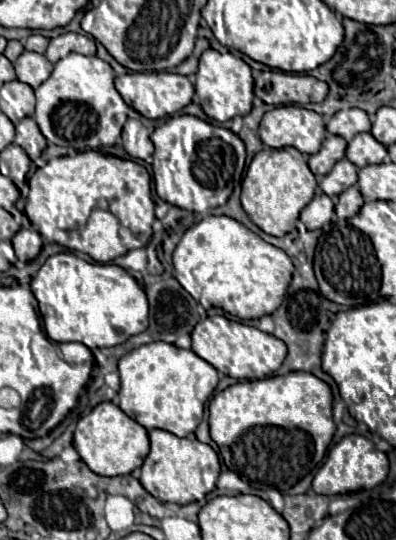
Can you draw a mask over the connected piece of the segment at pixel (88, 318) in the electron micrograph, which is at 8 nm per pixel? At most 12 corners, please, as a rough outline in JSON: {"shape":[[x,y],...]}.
{"shape":[[48,257],[30,285],[52,341],[114,347],[148,327],[114,263]]}

